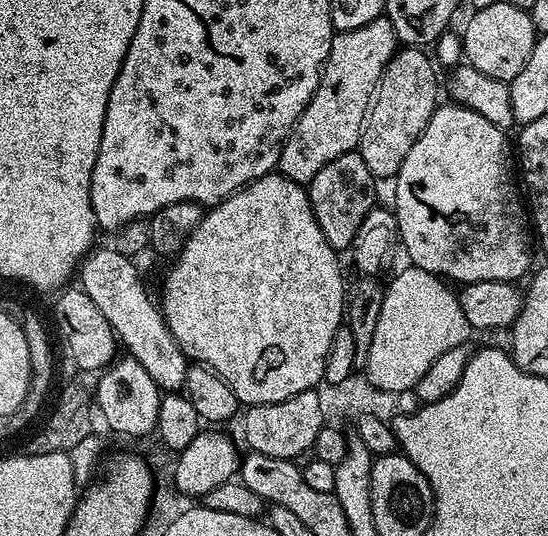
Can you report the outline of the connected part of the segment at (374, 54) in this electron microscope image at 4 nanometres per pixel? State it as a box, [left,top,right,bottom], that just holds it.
[277,16,399,184]

